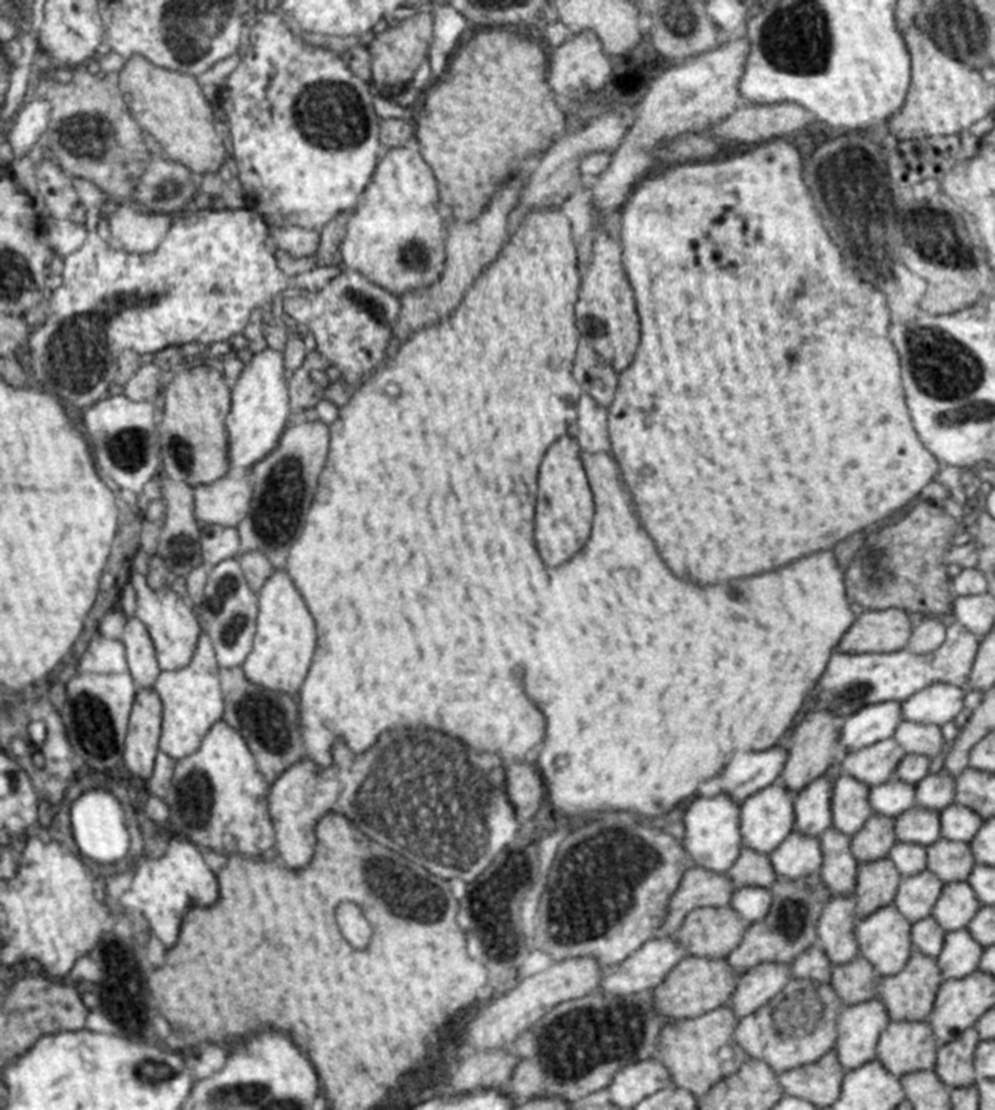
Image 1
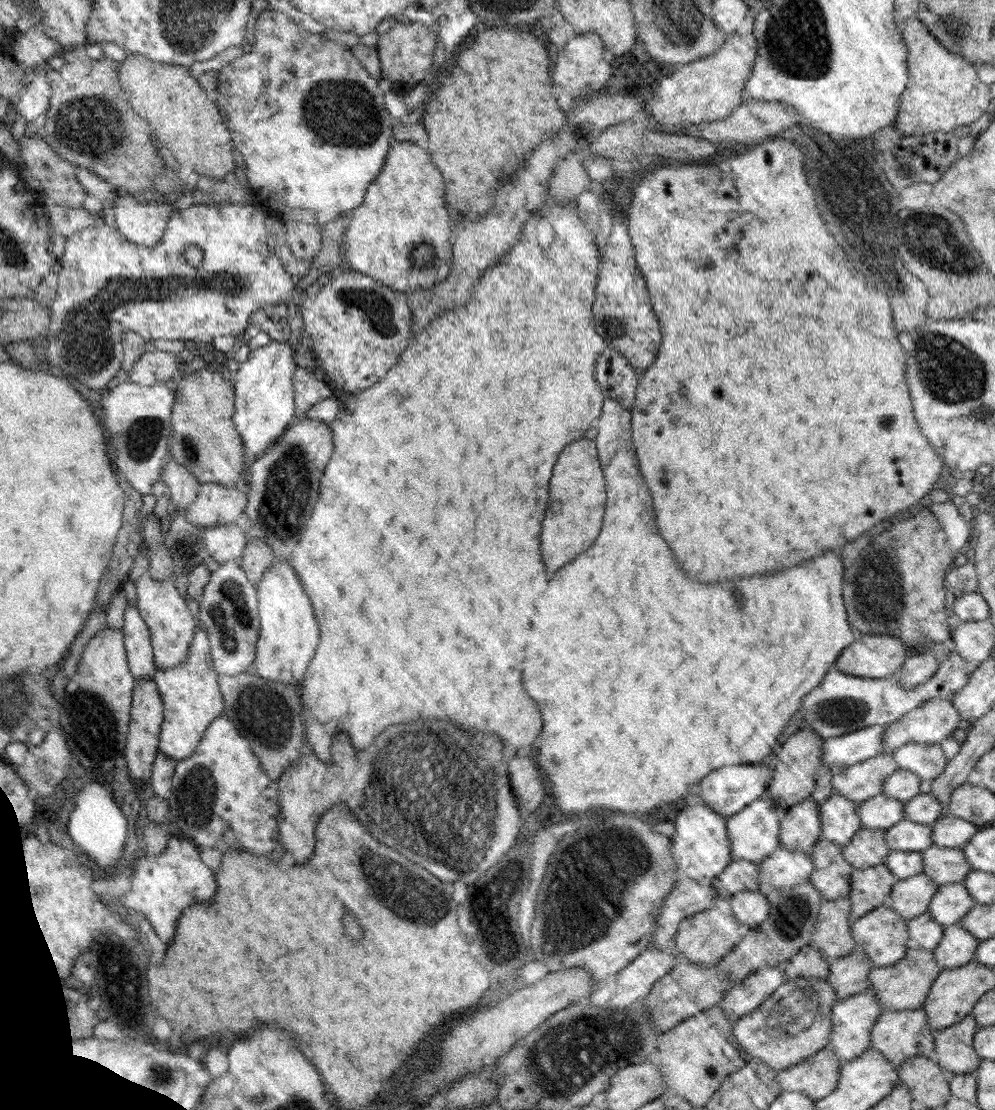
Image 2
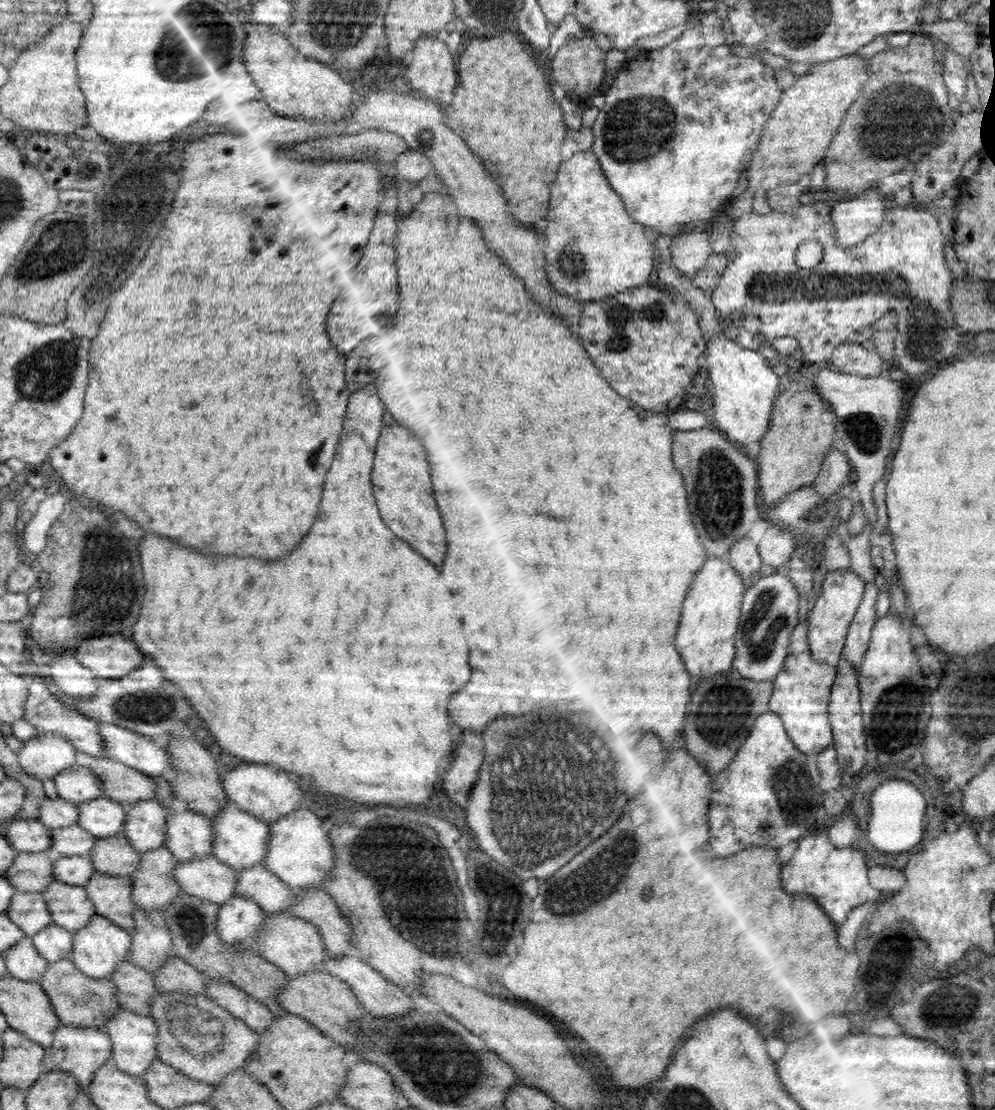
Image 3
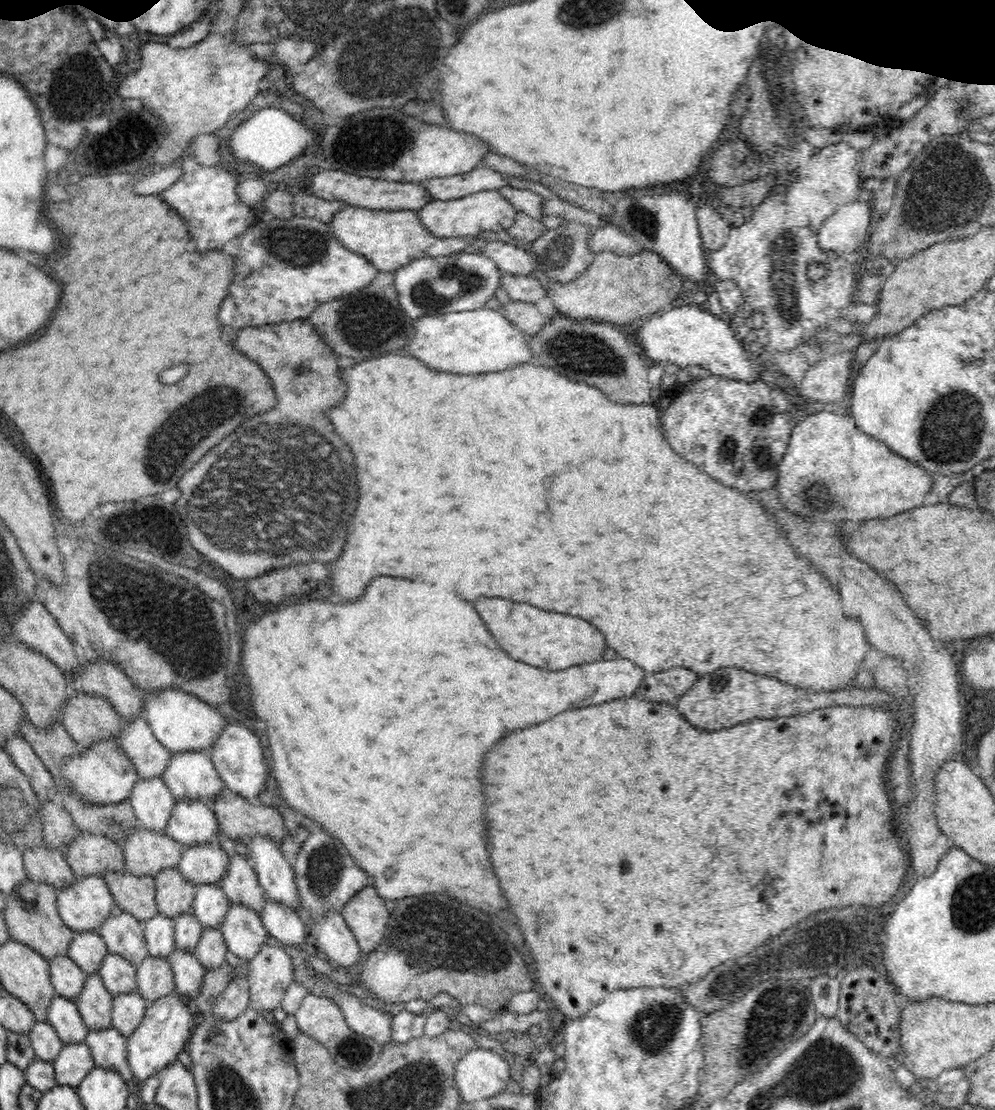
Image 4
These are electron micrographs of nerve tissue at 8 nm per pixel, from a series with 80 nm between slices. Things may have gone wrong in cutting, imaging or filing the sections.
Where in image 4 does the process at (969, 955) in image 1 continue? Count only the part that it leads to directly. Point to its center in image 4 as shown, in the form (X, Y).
(67, 980)

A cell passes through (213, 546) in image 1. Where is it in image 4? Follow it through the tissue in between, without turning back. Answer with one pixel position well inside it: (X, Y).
(525, 289)

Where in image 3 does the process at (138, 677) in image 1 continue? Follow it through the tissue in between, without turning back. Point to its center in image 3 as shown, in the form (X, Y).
(857, 639)

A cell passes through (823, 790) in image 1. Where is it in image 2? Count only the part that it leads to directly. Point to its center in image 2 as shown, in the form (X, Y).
(800, 827)

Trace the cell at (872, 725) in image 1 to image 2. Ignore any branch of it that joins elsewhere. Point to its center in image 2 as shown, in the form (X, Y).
(840, 752)

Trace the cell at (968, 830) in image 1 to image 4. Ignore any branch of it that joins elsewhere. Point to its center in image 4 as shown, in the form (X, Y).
(189, 974)

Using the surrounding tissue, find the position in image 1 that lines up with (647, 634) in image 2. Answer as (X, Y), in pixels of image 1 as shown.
(652, 628)

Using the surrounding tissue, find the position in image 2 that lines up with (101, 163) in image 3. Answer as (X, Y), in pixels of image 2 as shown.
(889, 160)

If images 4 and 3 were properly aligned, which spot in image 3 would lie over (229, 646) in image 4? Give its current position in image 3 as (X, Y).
(392, 814)

